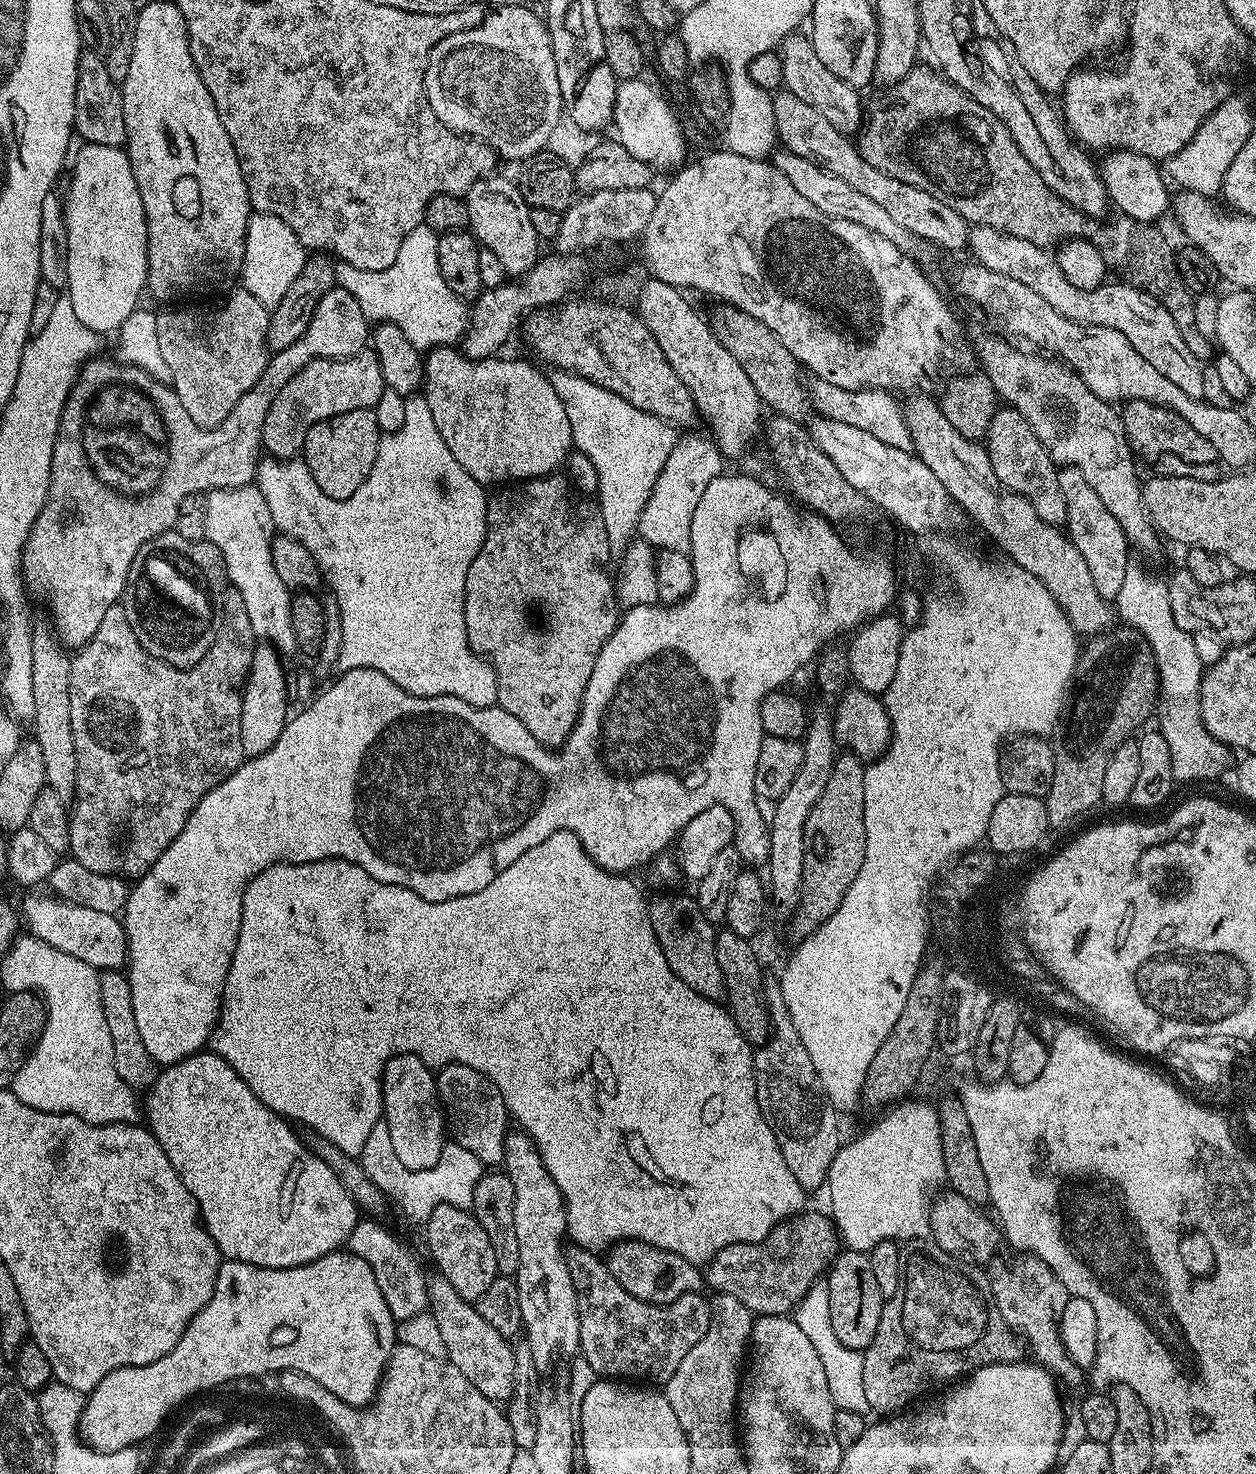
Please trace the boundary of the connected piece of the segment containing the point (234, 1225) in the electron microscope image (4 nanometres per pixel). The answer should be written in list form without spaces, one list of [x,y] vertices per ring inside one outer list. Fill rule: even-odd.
[[[201,1050],[187,1060],[179,1060],[177,1064],[167,1065],[157,1075],[151,1088],[147,1089],[146,1096],[148,1101],[145,1099],[142,1104],[142,1112],[146,1120],[148,1116],[146,1127],[154,1139],[160,1143],[162,1150],[166,1150],[166,1158],[170,1158],[178,1178],[182,1178],[186,1190],[190,1190],[190,1194],[196,1199],[196,1207],[200,1210],[204,1229],[218,1246],[221,1257],[237,1260],[243,1264],[253,1264],[259,1268],[293,1268],[314,1262],[331,1252],[339,1252],[347,1245],[358,1219],[358,1209],[346,1186],[342,1186],[334,1170],[330,1170],[330,1166],[326,1166],[322,1158],[312,1153],[307,1143],[303,1144],[300,1141],[299,1134],[295,1132],[297,1129],[285,1117],[277,1116],[266,1107],[254,1094],[254,1090],[250,1090],[250,1086],[242,1082],[240,1075],[217,1052]]]

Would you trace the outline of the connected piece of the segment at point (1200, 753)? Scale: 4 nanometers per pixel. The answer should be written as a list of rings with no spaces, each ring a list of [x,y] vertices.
[[[1136,562],[1129,563],[1126,578],[1122,578],[1122,590],[1118,590],[1114,601],[1115,611],[1125,625],[1136,629],[1148,645],[1152,647],[1152,654],[1156,658],[1158,673],[1158,730],[1162,738],[1166,738],[1166,746],[1170,746],[1170,762],[1172,763],[1172,779],[1180,780],[1212,780],[1224,772],[1228,764],[1230,749],[1227,744],[1219,744],[1206,730],[1200,717],[1200,684],[1204,680],[1206,666],[1198,658],[1198,650],[1194,650],[1192,632],[1182,630],[1178,622],[1174,622],[1174,610],[1170,610],[1170,594],[1168,585],[1163,579],[1151,576],[1142,565]]]

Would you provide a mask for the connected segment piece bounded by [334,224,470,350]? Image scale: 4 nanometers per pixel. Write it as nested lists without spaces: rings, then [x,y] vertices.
[[[419,224],[406,234],[394,266],[386,266],[386,270],[358,270],[358,266],[340,262],[334,268],[336,284],[358,298],[358,306],[362,306],[362,314],[366,314],[369,321],[398,326],[415,348],[431,350],[455,345],[468,326],[470,308],[446,286],[446,278],[442,278],[438,266],[439,241],[437,232]]]

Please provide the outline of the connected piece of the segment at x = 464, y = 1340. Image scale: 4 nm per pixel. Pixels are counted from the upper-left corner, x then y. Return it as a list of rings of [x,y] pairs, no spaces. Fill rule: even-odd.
[[[439,1274],[428,1276],[428,1307],[427,1311],[432,1313],[432,1317],[438,1321],[438,1327],[442,1334],[442,1339],[446,1345],[446,1359],[451,1364],[458,1366],[462,1374],[486,1398],[497,1402],[507,1402],[514,1390],[514,1362],[516,1353],[509,1337],[498,1334],[482,1314],[478,1314],[473,1301],[462,1298],[450,1282]]]

